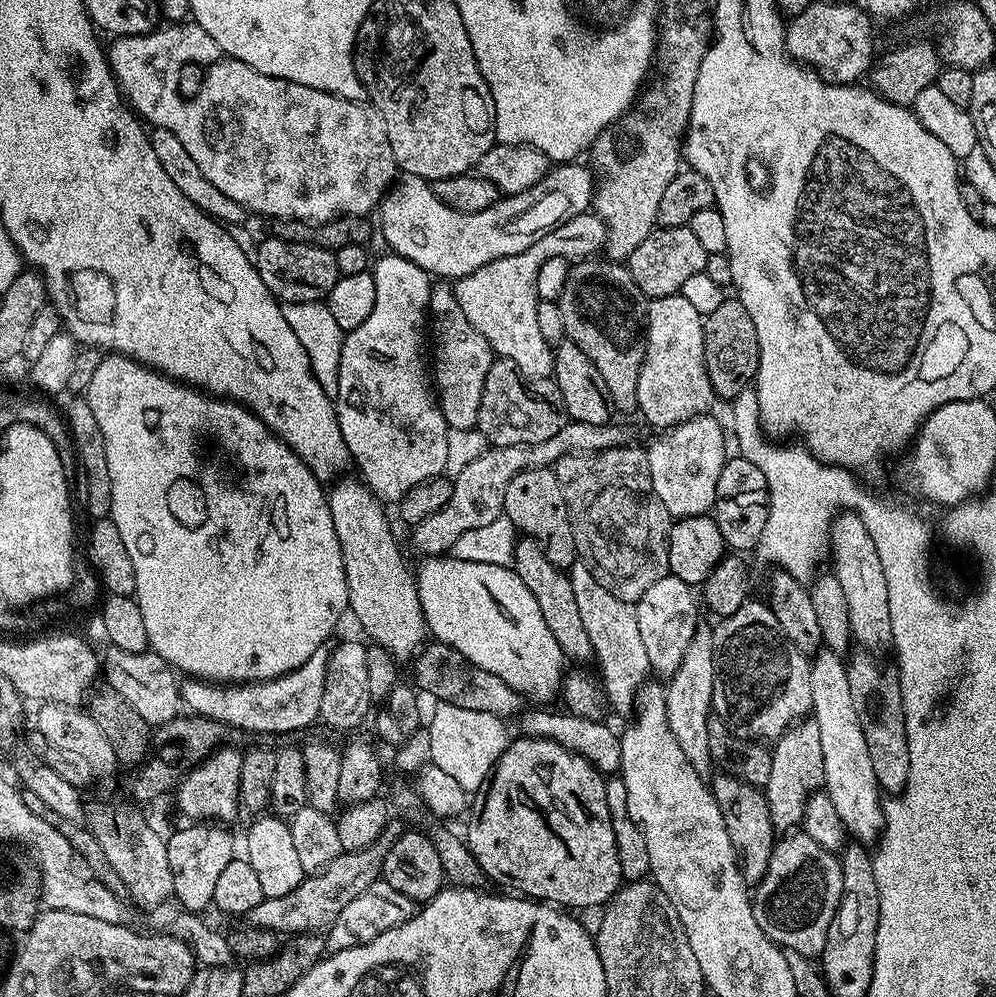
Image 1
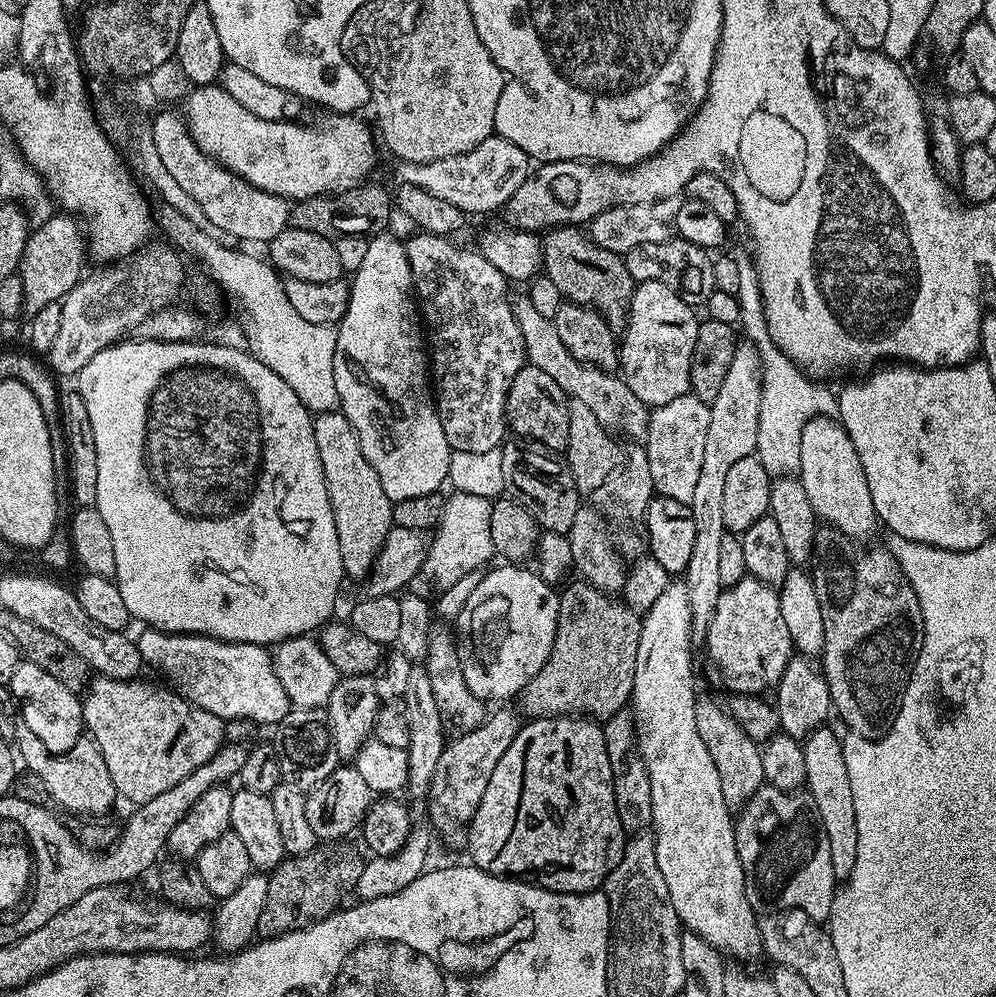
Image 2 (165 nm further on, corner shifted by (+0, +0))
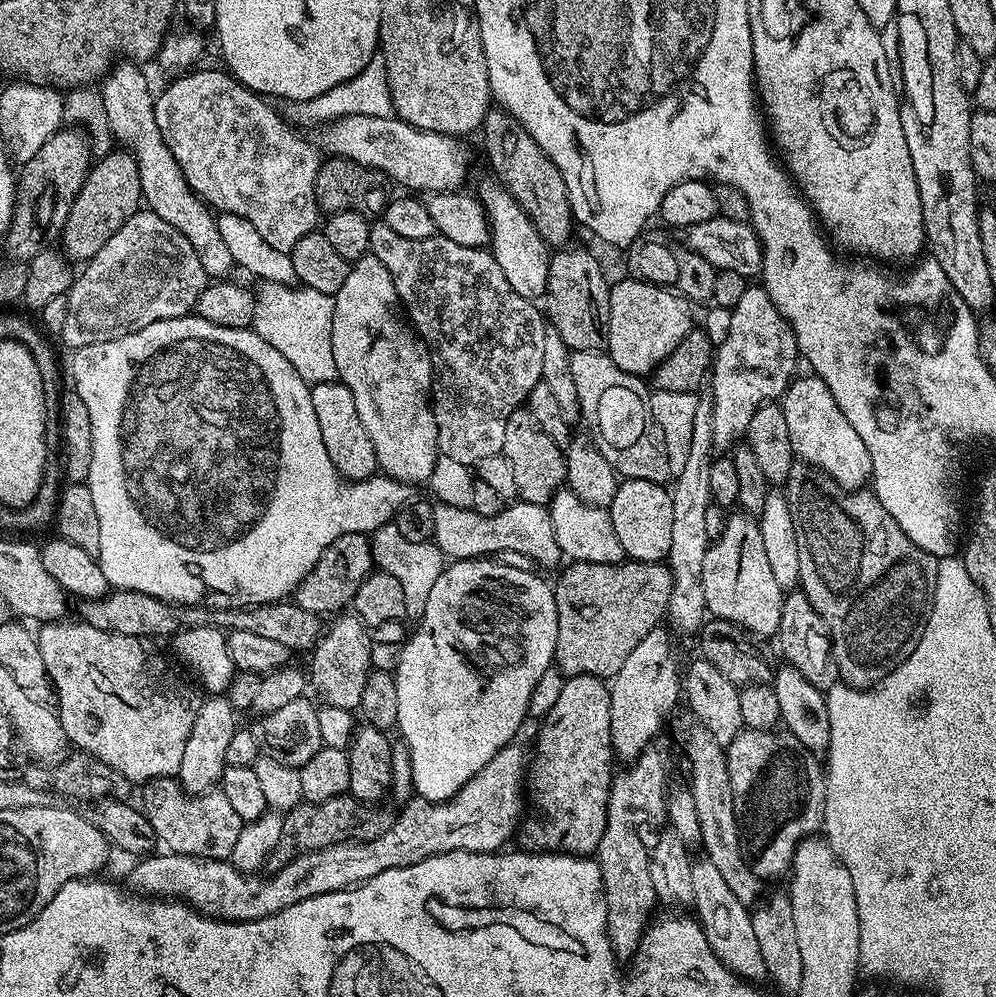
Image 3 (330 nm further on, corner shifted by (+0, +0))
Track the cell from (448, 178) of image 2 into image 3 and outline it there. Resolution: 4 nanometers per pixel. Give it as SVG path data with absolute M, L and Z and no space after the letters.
M395 115L386 118L370 118L369 116L347 116L323 125L319 143L324 143L323 151L332 156L350 158L362 166L370 166L379 172L385 172L393 185L401 184L401 189L412 194L429 192L454 192L465 187L464 179L468 176L468 167L472 164L472 152L464 145L463 139L455 136L444 136L440 132L427 132L421 128L410 126Z

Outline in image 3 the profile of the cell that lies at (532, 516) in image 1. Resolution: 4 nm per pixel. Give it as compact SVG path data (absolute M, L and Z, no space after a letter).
M521 406L516 409L514 414L510 414L510 422L506 422L506 442L502 455L506 462L510 462L510 467L514 469L514 486L516 487L516 496L526 503L536 503L549 505L552 497L565 487L566 477L568 475L568 462L565 449L559 448L554 441L538 426L534 414L528 411L527 407Z

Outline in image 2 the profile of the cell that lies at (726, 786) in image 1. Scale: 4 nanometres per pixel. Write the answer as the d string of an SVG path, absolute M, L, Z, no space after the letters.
M701 695L696 702L694 722L698 722L698 734L710 750L710 758L714 758L714 767L718 770L718 782L722 782L722 798L726 798L726 806L730 810L743 808L758 789L765 787L766 781L762 770L761 745L752 740L727 707L710 697Z

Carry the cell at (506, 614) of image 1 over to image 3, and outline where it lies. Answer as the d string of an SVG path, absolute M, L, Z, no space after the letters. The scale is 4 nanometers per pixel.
M492 558L457 560L449 563L445 567L444 573L434 582L434 590L430 590L430 598L426 598L426 610L423 616L419 617L420 624L404 641L402 658L398 662L394 673L397 692L398 710L395 727L404 735L402 744L408 748L410 762L413 768L413 786L415 795L422 800L428 800L431 804L440 804L444 800L450 799L498 750L502 750L507 744L513 743L517 739L516 731L524 724L524 718L529 715L530 696L538 684L538 680L546 670L553 667L555 661L555 644L558 642L558 610L556 609L557 593L552 592L552 588L543 580L536 576L535 571L514 570L514 566L496 563Z

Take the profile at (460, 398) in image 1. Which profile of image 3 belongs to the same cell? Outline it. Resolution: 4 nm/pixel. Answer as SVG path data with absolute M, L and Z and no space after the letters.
M376 222L372 224L370 252L390 270L407 319L432 352L432 413L438 426L440 455L469 466L480 464L482 458L501 455L510 414L527 401L530 390L542 380L545 313L515 292L514 286L506 282L502 266L484 248L458 246L458 242L450 242L450 238L439 234L430 238L402 238L390 226Z

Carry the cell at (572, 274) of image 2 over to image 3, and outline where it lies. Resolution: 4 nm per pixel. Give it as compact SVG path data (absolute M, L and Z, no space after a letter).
M493 107L486 114L482 125L484 132L484 148L488 151L488 160L496 171L495 179L508 189L518 206L526 210L526 214L534 222L538 234L542 234L549 246L564 246L569 243L574 229L572 207L568 201L566 182L554 166L552 159L530 138L527 130L503 108Z

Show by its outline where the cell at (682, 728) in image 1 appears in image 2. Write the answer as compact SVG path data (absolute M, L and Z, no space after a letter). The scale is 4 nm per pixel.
M737 343L734 362L722 382L722 391L710 405L710 430L706 430L706 451L702 457L702 470L691 502L694 514L694 551L690 553L690 566L682 573L682 582L690 594L692 638L696 642L707 641L710 618L714 618L714 606L724 588L718 571L720 547L726 529L722 522L722 498L726 486L726 474L742 458L753 455L758 442L758 406L762 406L760 385L760 354L755 344Z

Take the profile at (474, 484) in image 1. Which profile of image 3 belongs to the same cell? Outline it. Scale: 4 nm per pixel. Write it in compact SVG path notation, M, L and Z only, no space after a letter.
M347 532L327 548L322 558L318 558L318 562L310 570L310 574L306 574L304 581L296 587L294 603L303 610L319 614L339 613L351 605L354 594L358 594L358 586L362 586L362 582L367 576L371 576L373 571L369 537L363 532Z

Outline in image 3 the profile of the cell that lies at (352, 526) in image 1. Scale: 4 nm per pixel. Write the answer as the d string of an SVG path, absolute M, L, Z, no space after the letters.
M339 379L321 384L311 385L314 402L314 414L318 414L318 430L322 430L322 443L326 446L326 454L330 454L330 462L340 471L340 475L348 482L368 482L372 475L377 475L378 465L374 454L374 442L370 442L370 432L362 426L362 416L358 414L358 406L354 406L354 392L341 384Z

